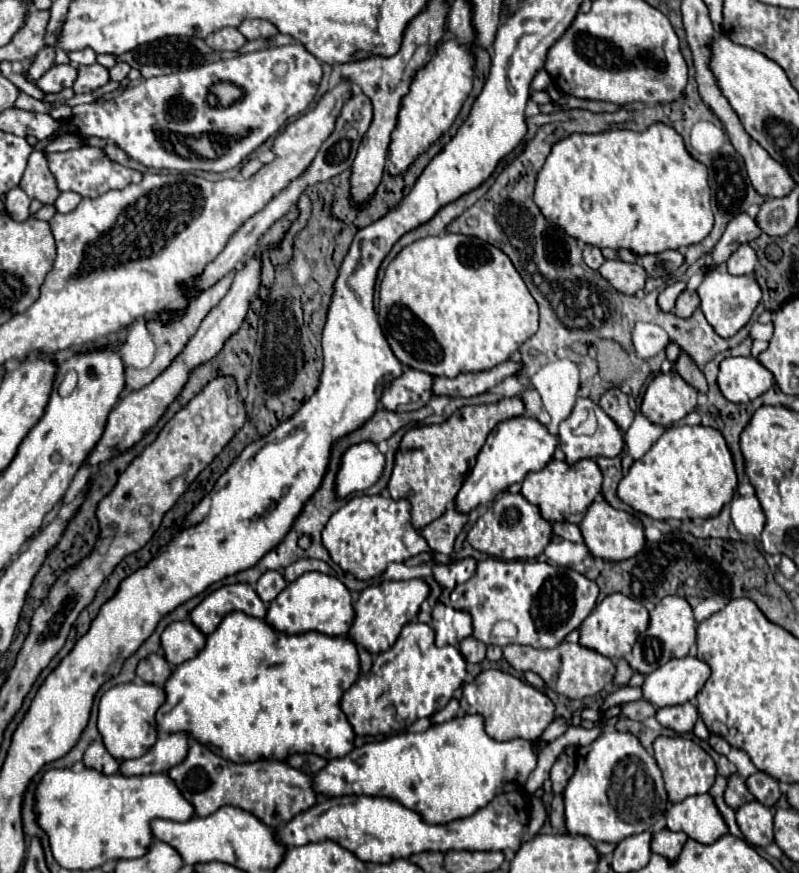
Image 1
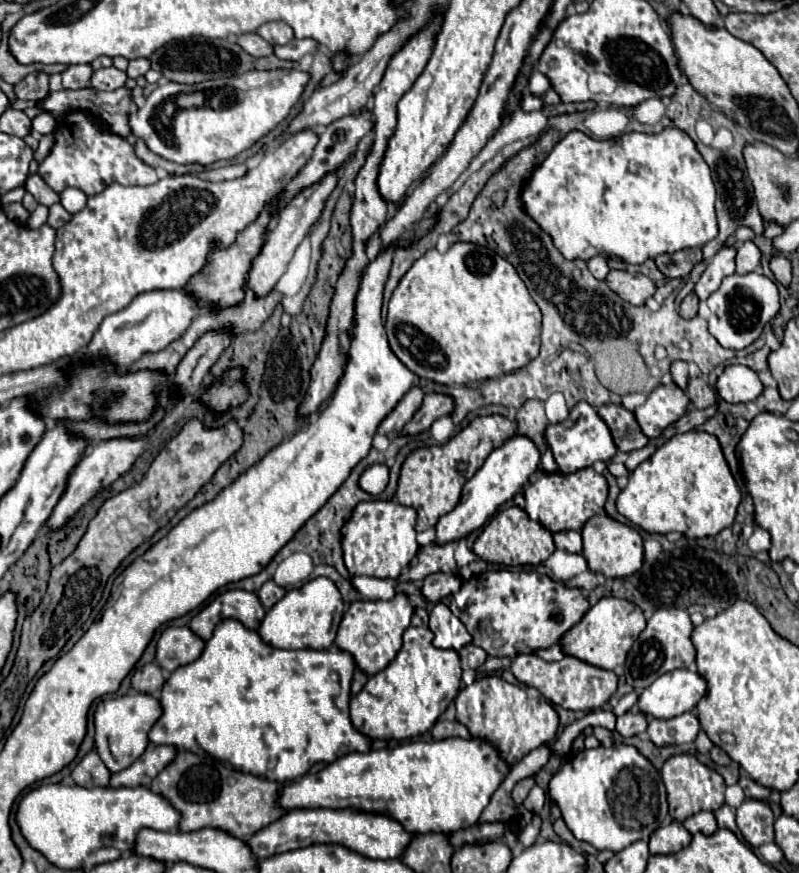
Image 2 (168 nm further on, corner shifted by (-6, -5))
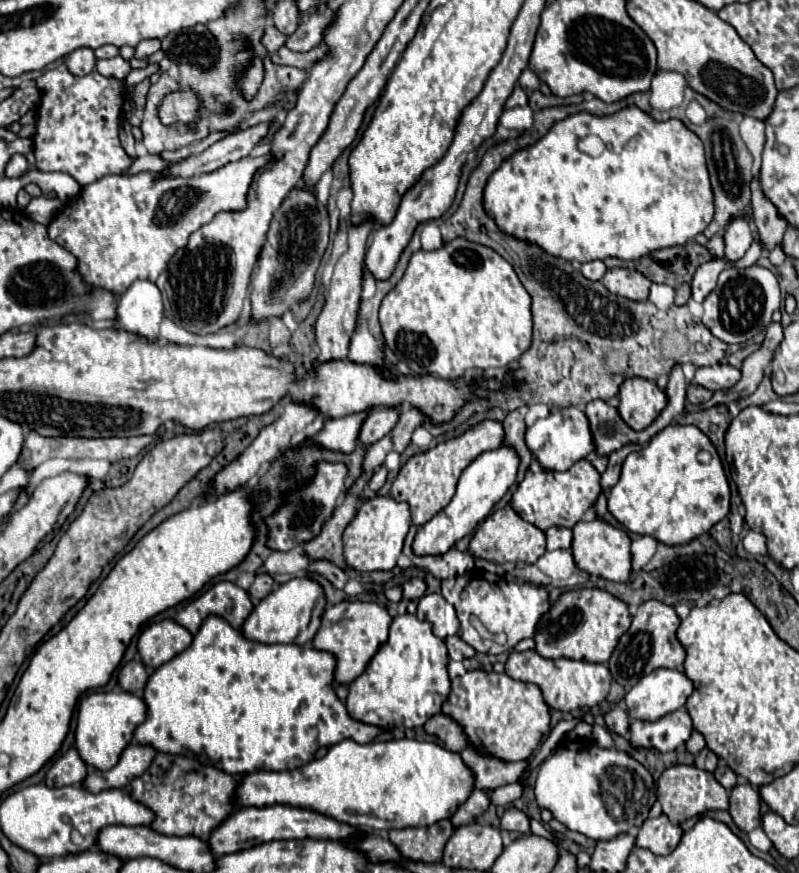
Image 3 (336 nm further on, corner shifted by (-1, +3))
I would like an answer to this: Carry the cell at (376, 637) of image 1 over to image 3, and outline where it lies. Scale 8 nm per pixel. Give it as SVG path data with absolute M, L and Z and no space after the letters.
M344 600L340 604L328 606L322 616L322 626L314 636L314 648L332 652L338 658L336 666L336 684L350 684L358 678L380 646L388 640L392 616L384 604L376 602L360 602L360 600Z

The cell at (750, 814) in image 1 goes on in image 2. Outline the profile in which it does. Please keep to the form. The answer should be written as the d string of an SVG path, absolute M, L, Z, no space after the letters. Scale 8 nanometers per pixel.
M745 800L737 808L737 826L751 846L773 842L773 812L763 800Z

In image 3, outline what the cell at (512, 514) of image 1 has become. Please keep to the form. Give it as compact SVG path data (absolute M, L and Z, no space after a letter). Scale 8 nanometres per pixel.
M512 506L500 508L492 512L484 522L480 522L468 548L472 556L480 556L490 562L528 562L528 564L534 564L544 554L544 550L546 550L544 532L534 524L522 520Z

